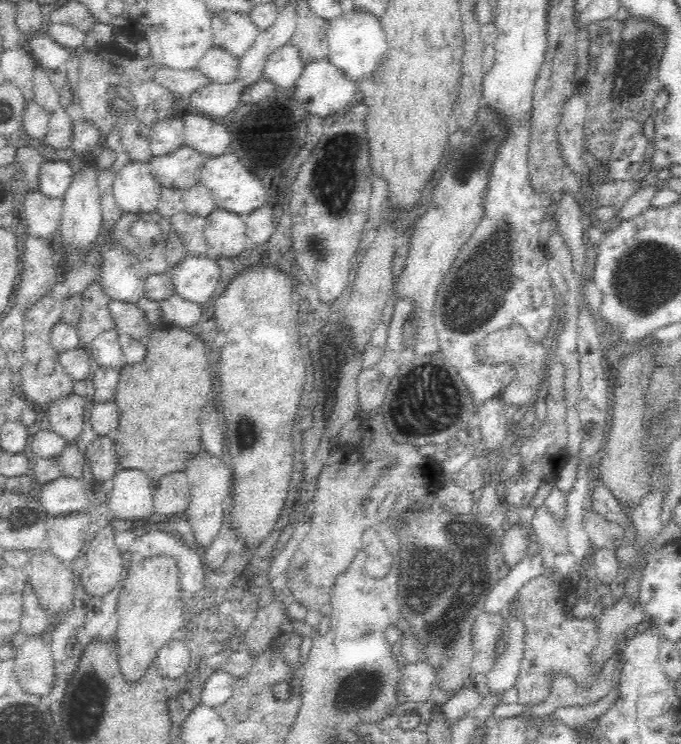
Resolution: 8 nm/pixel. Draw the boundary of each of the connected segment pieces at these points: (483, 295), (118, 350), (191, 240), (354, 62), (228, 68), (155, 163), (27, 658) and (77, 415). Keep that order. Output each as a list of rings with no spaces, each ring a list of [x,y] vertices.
[[[518,121],[513,133],[516,136],[510,138],[510,142],[506,142],[506,146],[502,147],[502,154],[498,155],[493,166],[485,208],[486,216],[458,251],[447,274],[442,277],[442,282],[438,284],[435,292],[438,306],[434,306],[430,312],[430,322],[440,336],[439,344],[442,346],[444,356],[452,362],[452,366],[456,366],[462,380],[477,395],[478,402],[501,397],[505,388],[517,377],[518,368],[508,362],[504,362],[503,366],[480,366],[480,362],[476,362],[474,357],[476,342],[488,332],[517,322],[527,330],[532,343],[542,345],[542,340],[547,338],[550,324],[554,321],[552,320],[556,314],[554,310],[562,306],[549,276],[544,251],[545,241],[540,236],[540,227],[546,216],[546,210],[548,206],[556,205],[558,194],[551,188],[534,186],[528,167],[529,129],[526,125],[522,125],[522,121]]]
[[[112,326],[110,330],[104,330],[88,343],[87,349],[100,366],[120,366],[126,362],[123,360],[123,348],[119,341],[119,330]]]
[[[184,210],[174,214],[170,220],[173,231],[184,243],[187,254],[204,256],[208,250],[208,242],[204,238],[204,228],[207,225],[206,217]]]
[[[358,12],[342,14],[340,18],[336,17],[336,20],[329,19],[329,21],[326,58],[342,72],[343,78],[358,86],[362,80],[372,76],[378,62],[382,60],[382,54],[386,52],[386,38],[384,38],[382,26],[380,26],[378,18],[374,18],[370,14],[358,14]]]
[[[214,46],[200,59],[197,70],[213,83],[229,84],[239,77],[239,59],[222,47]]]
[[[188,146],[166,155],[153,155],[148,162],[150,175],[162,187],[186,189],[199,181],[206,158]]]
[[[31,636],[25,640],[25,643],[16,647],[13,656],[15,674],[22,688],[30,694],[51,694],[52,686],[55,684],[55,658],[51,652],[51,645],[40,636]]]
[[[72,393],[61,396],[48,405],[50,428],[61,434],[69,442],[78,442],[82,434],[86,397]]]

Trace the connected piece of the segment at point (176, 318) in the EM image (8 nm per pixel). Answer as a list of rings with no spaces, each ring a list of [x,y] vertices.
[[[174,293],[170,298],[161,302],[162,320],[172,322],[174,326],[178,325],[183,329],[196,328],[194,324],[203,320],[202,305],[203,303],[186,300],[178,293]]]

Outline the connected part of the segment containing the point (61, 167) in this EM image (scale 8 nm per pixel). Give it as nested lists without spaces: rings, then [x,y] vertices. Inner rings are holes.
[[[45,161],[39,170],[41,191],[54,197],[64,196],[74,180],[76,168],[67,161]]]

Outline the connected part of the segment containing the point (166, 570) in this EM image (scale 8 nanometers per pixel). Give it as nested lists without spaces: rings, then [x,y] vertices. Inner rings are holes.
[[[134,557],[129,564],[128,576],[118,592],[116,614],[120,618],[116,644],[118,662],[126,682],[138,684],[153,666],[158,650],[172,640],[172,634],[184,624],[184,606],[178,596],[176,562],[170,558]],[[162,604],[162,606],[154,606]]]

